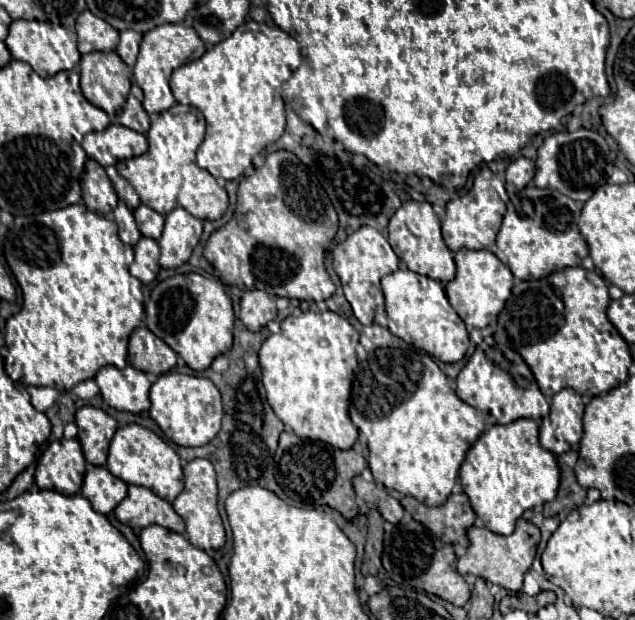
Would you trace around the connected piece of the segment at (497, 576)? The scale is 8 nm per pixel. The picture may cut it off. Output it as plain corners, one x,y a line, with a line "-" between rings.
520,517
514,533
508,537
496,535
486,527
470,527
468,539
470,539
470,545
468,545
466,553
456,563
460,575
472,573
472,575
482,577
482,579
486,579
494,585
500,585
508,591
520,591
522,589
522,579
524,579
526,571
532,567
532,561
536,555
536,545
540,541
538,527
534,527
530,521

